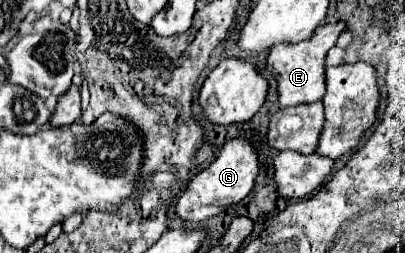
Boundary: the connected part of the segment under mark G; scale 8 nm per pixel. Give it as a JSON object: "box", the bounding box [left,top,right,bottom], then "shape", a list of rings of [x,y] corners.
{"box":[175,138,259,222],"shape":[[[237,138],[225,142],[219,156],[187,184],[185,192],[177,200],[175,214],[181,220],[189,220],[189,222],[203,222],[207,218],[217,216],[219,212],[241,202],[251,192],[257,172],[259,172],[257,152],[247,140]]]}

